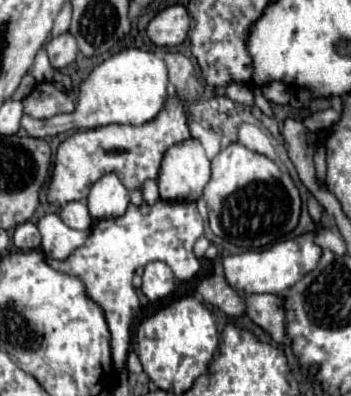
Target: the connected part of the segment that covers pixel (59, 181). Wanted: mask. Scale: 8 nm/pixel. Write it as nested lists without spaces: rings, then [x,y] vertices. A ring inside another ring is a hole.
[[[173,95],[169,97],[169,105],[165,105],[163,111],[145,125],[107,125],[91,131],[73,133],[57,149],[51,181],[47,187],[47,199],[49,203],[57,205],[83,201],[87,199],[89,185],[99,181],[103,173],[119,175],[121,183],[129,191],[133,191],[135,187],[143,187],[145,179],[157,179],[163,153],[171,145],[189,137],[191,133],[187,127],[187,109]]]

